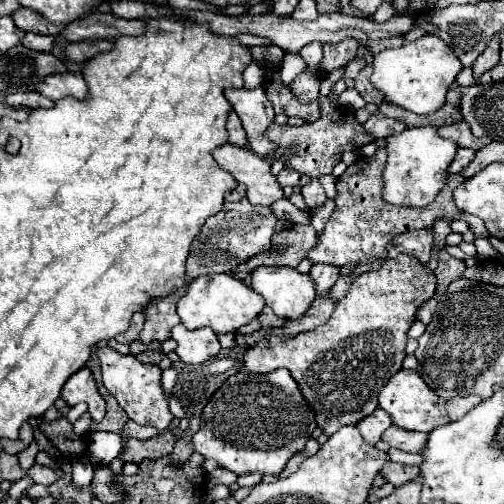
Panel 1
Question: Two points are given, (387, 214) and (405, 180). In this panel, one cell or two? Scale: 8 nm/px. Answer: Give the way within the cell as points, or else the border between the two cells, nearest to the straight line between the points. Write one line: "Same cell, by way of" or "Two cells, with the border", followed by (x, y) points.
Two cells, with the border (385, 148), (387, 162), (382, 174), (383, 188), (381, 197), (388, 204), (408, 208), (429, 206), (444, 189), (449, 174)

